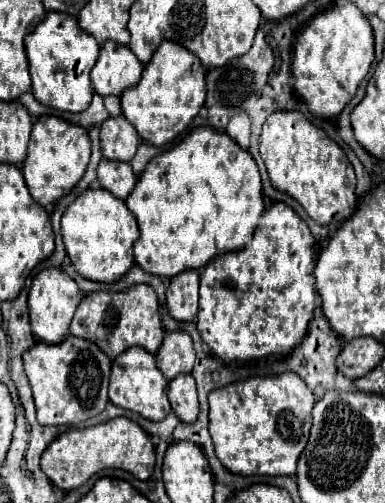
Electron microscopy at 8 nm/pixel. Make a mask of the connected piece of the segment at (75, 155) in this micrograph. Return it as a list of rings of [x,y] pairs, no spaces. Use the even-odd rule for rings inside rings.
[[[44,115],[32,127],[32,137],[28,145],[28,157],[24,161],[24,179],[30,187],[30,195],[40,205],[56,203],[60,197],[68,195],[72,187],[82,179],[90,161],[90,139],[88,133],[60,117]]]

